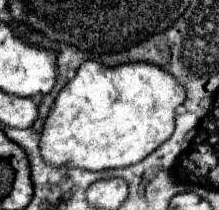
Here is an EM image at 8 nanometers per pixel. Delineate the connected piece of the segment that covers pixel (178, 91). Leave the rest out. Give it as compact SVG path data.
M95 61L83 63L75 77L57 95L41 131L39 151L47 165L59 169L87 169L105 171L117 167L129 167L143 161L163 141L167 141L175 129L175 109L185 101L185 91L175 77L149 63L127 63L119 67L103 67Z

